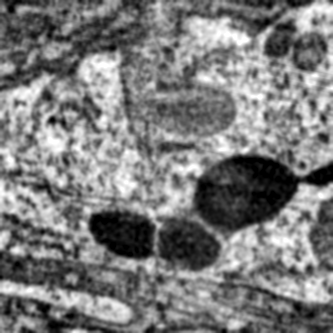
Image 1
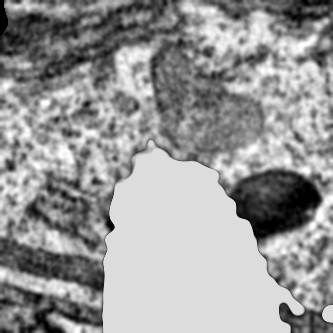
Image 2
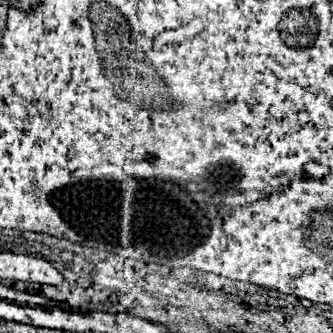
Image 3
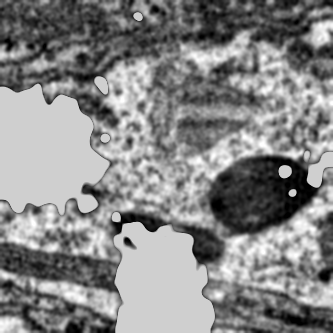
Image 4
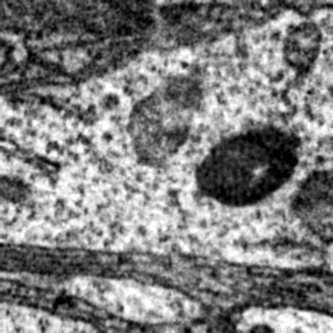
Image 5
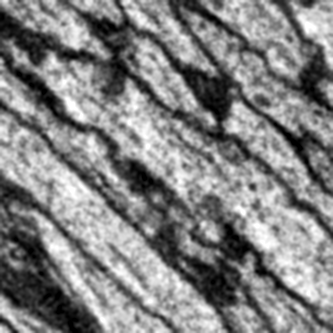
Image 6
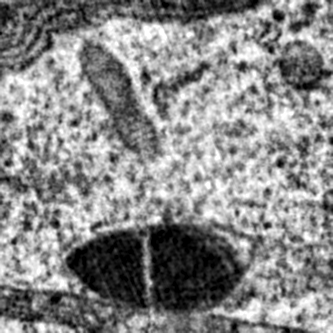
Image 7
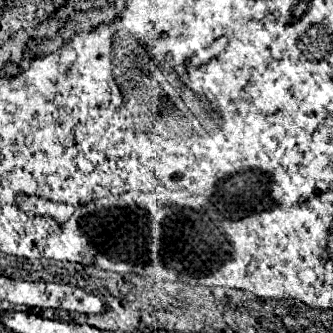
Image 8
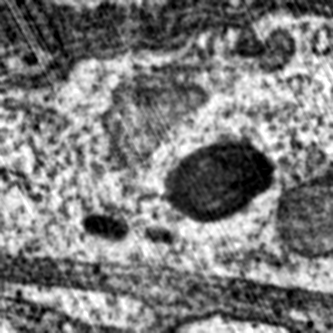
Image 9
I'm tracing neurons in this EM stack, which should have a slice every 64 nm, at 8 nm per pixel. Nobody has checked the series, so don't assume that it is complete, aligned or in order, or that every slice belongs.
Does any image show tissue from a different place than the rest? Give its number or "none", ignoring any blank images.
6

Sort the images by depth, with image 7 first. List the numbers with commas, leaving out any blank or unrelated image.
7, 3, 8, 2, 1, 4, 9, 5

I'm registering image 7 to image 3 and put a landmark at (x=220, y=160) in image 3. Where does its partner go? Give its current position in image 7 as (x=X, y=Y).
(x=235, y=207)

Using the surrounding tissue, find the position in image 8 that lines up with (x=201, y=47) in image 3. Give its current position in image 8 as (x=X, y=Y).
(x=220, y=66)

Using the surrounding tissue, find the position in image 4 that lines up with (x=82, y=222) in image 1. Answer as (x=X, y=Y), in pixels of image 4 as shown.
(x=100, y=219)

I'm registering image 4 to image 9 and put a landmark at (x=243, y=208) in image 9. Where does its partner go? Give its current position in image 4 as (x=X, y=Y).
(x=280, y=221)

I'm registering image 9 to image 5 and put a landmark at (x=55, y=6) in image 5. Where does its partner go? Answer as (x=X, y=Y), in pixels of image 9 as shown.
(x=26, y=14)

